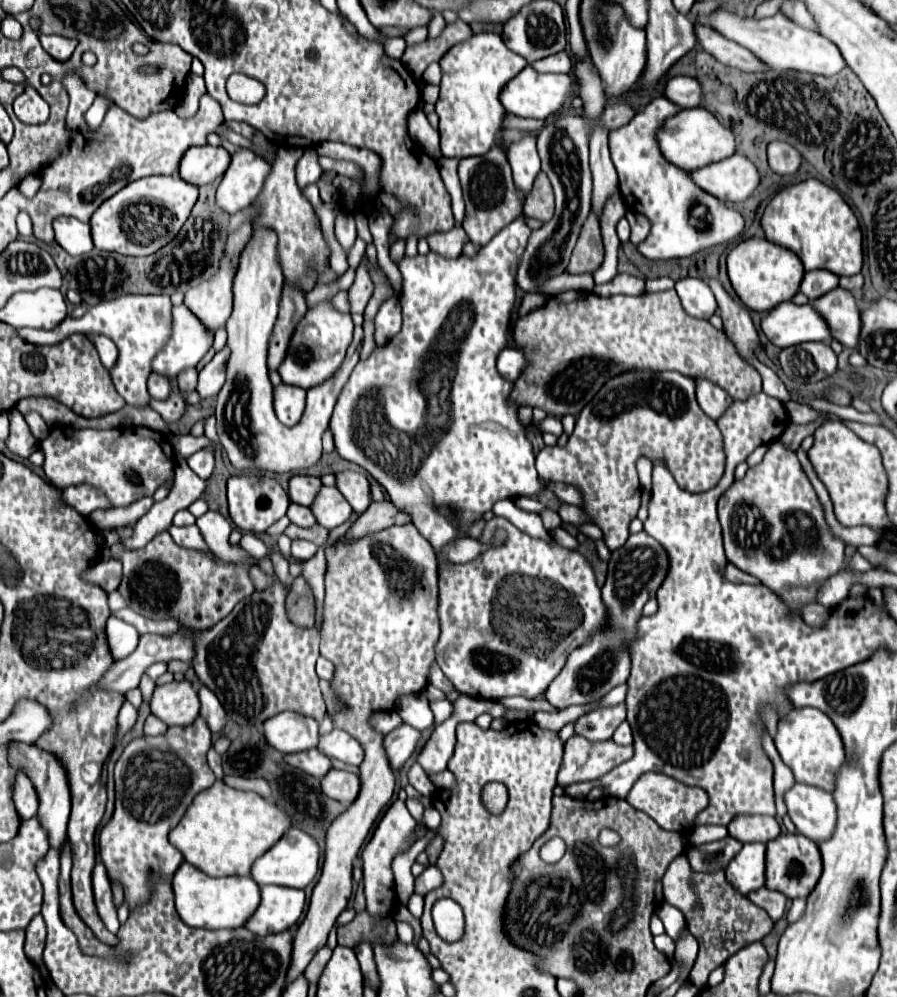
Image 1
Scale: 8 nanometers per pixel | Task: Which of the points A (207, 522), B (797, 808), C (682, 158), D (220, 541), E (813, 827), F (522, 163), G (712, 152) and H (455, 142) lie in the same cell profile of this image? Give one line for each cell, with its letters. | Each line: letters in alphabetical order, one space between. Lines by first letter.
A D
B E
C G
F
H

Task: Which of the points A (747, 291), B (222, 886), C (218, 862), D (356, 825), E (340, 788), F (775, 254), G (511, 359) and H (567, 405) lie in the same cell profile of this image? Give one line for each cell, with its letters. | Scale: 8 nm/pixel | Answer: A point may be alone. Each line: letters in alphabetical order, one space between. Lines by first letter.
A F
B
C
D
E
G
H

